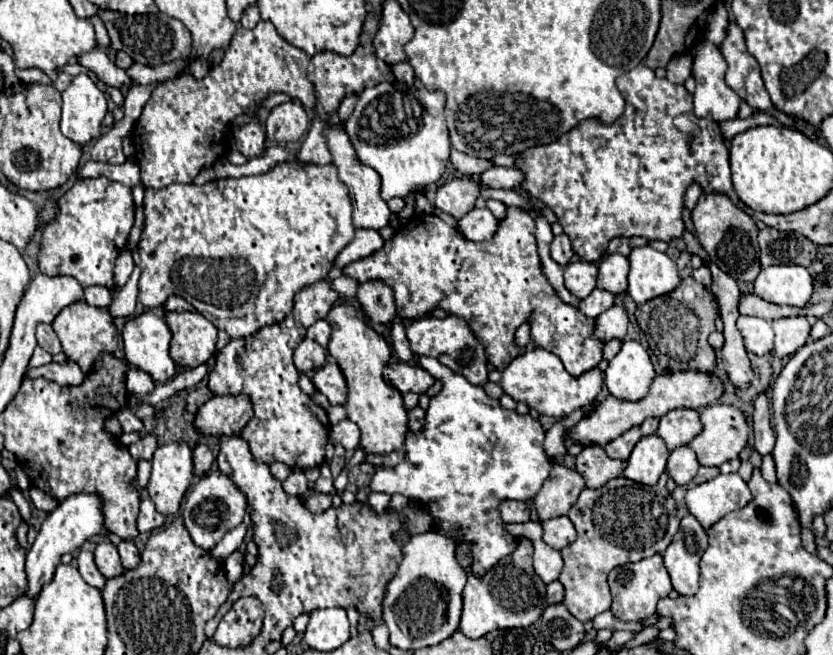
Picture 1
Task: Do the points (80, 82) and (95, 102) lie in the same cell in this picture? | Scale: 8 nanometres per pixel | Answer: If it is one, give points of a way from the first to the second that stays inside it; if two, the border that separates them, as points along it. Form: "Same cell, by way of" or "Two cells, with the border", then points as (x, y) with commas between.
Same cell, by way of (92, 95)

